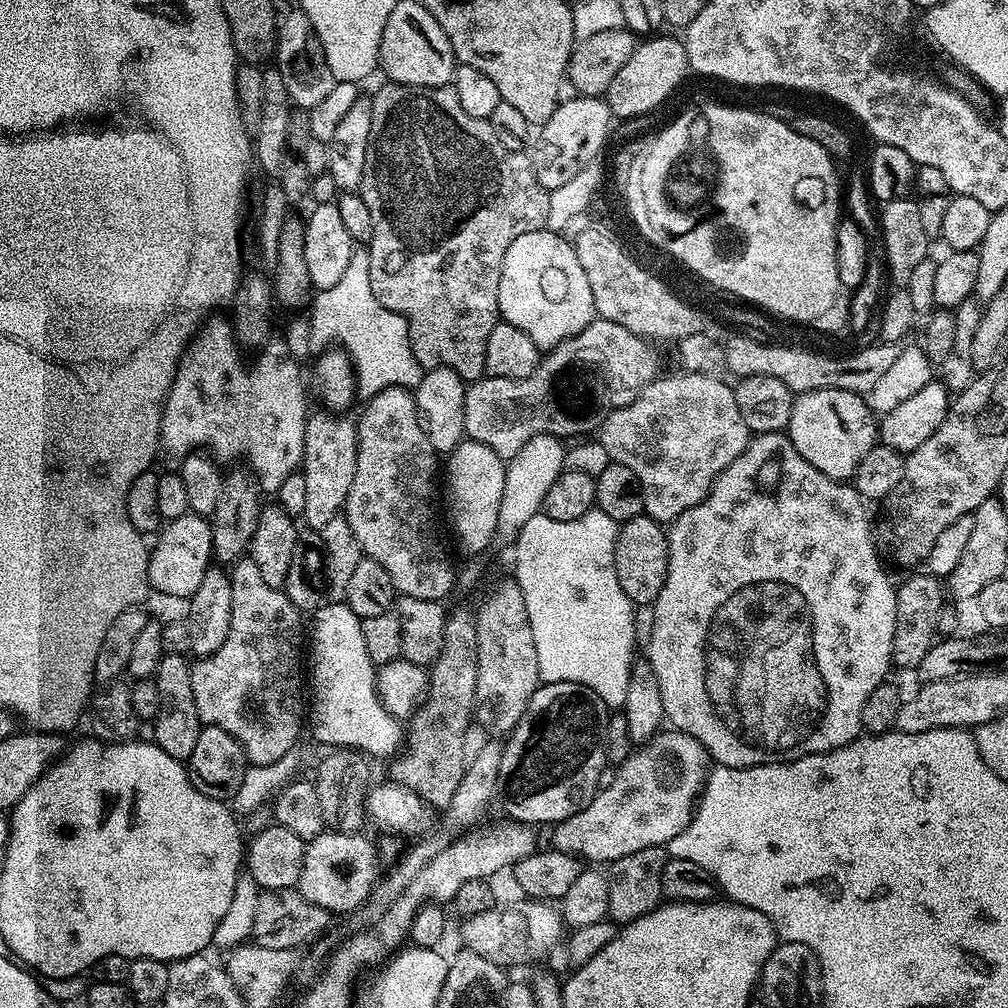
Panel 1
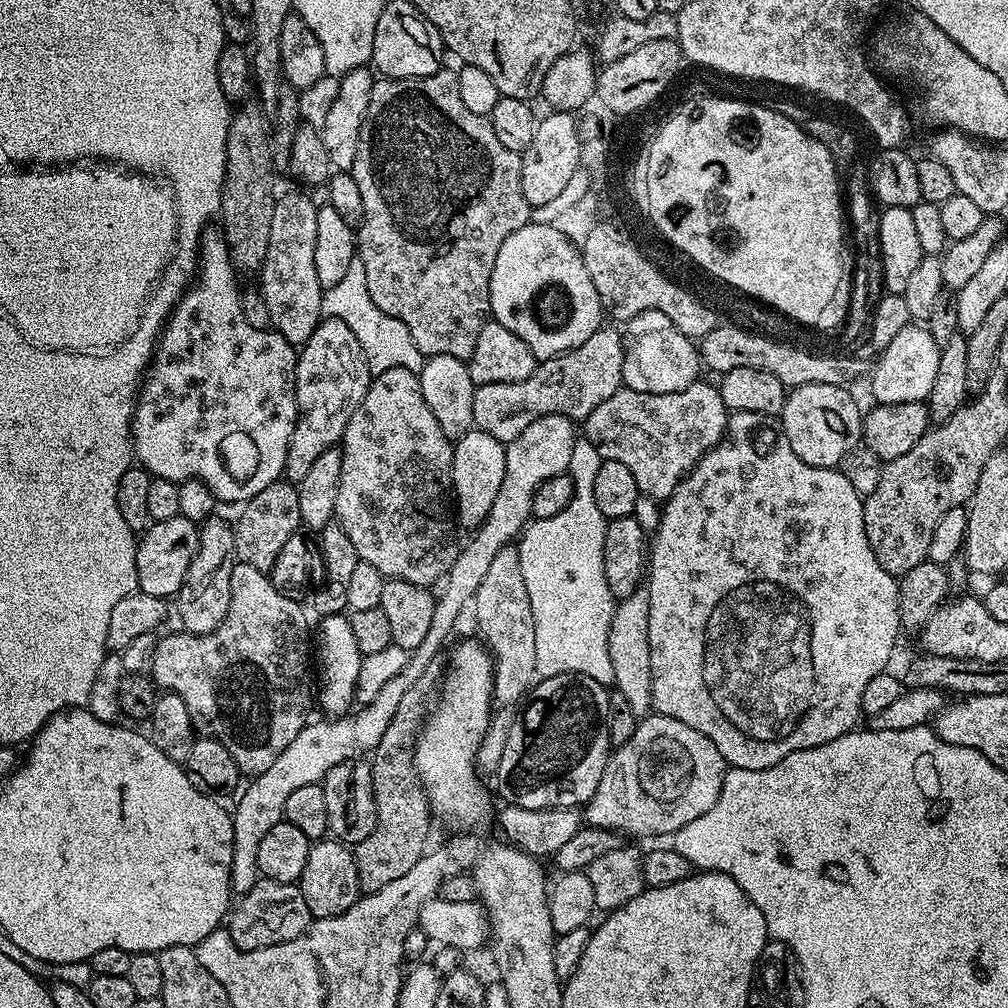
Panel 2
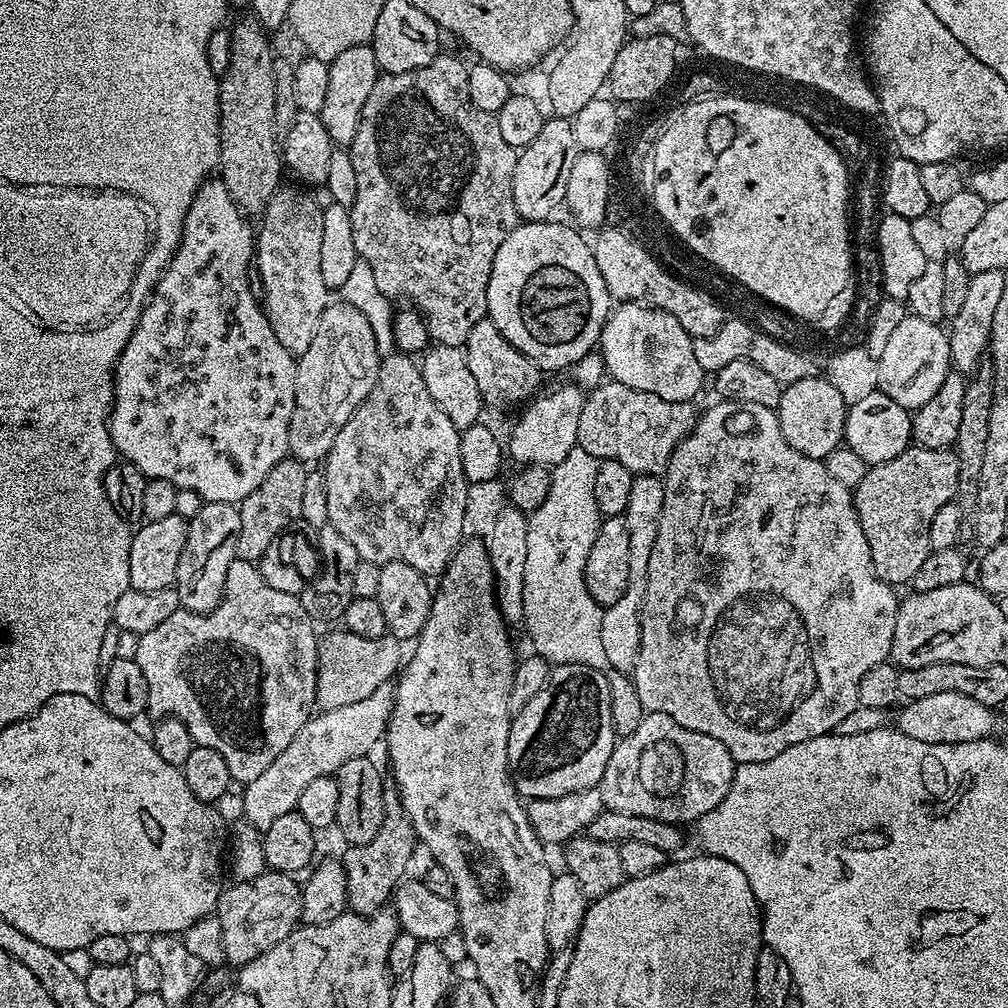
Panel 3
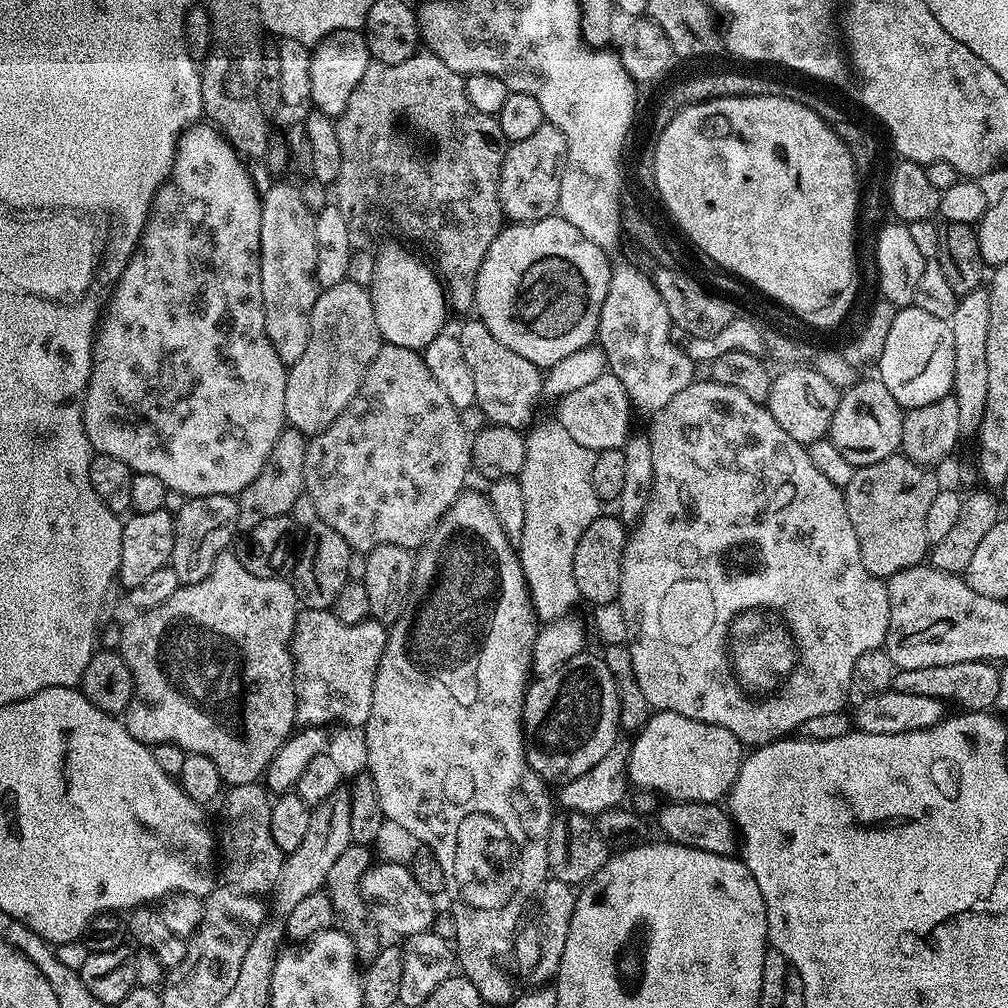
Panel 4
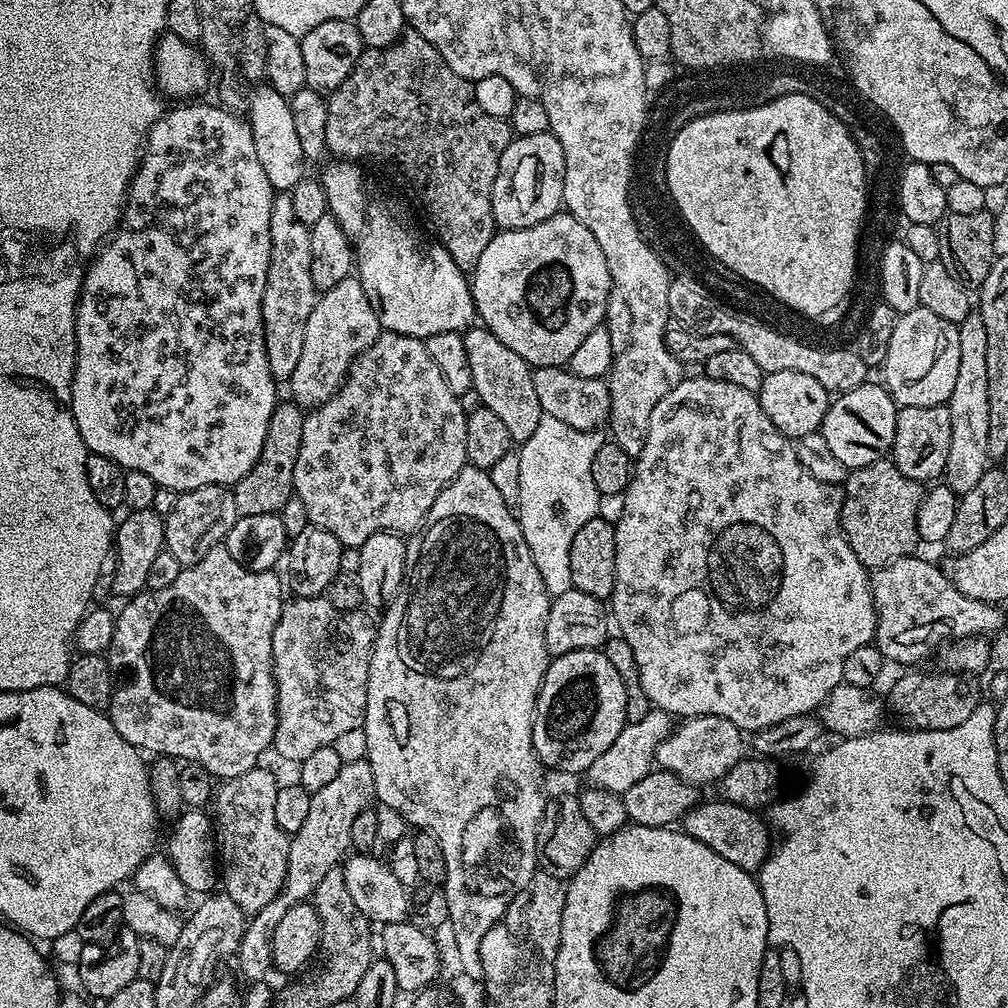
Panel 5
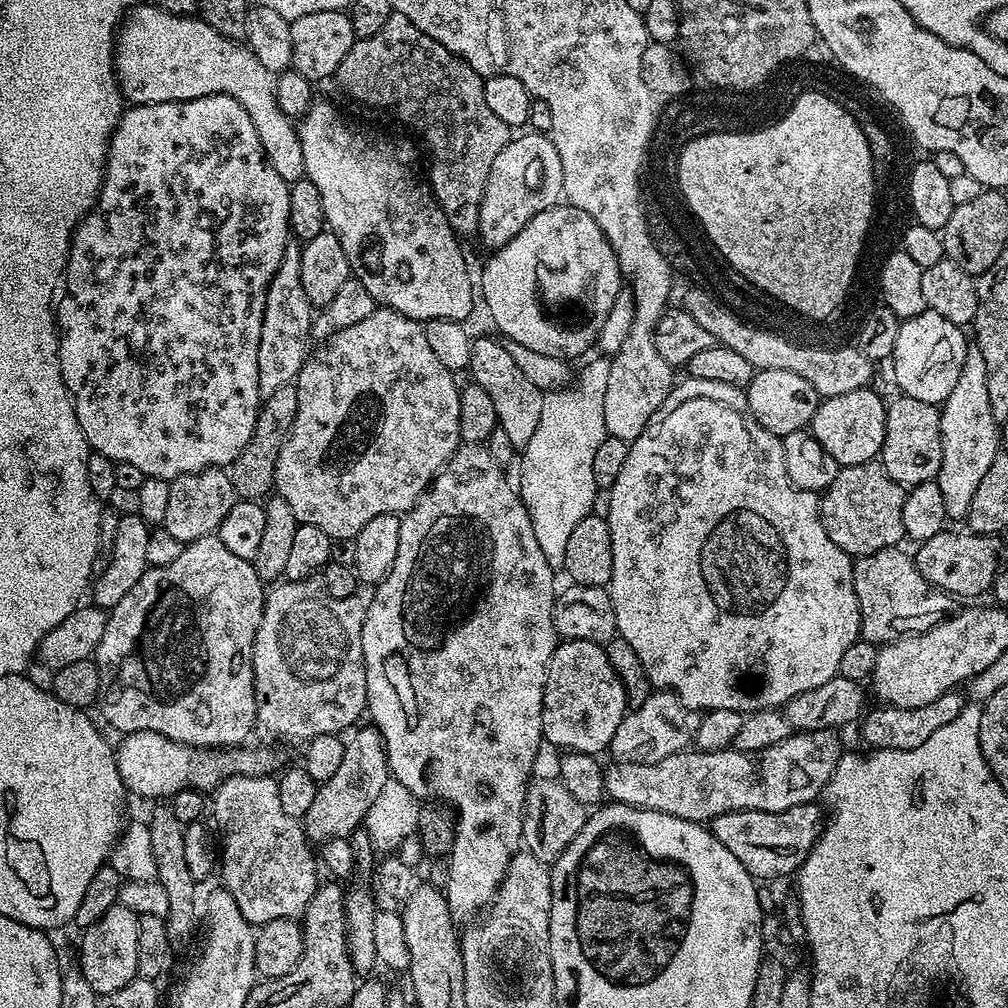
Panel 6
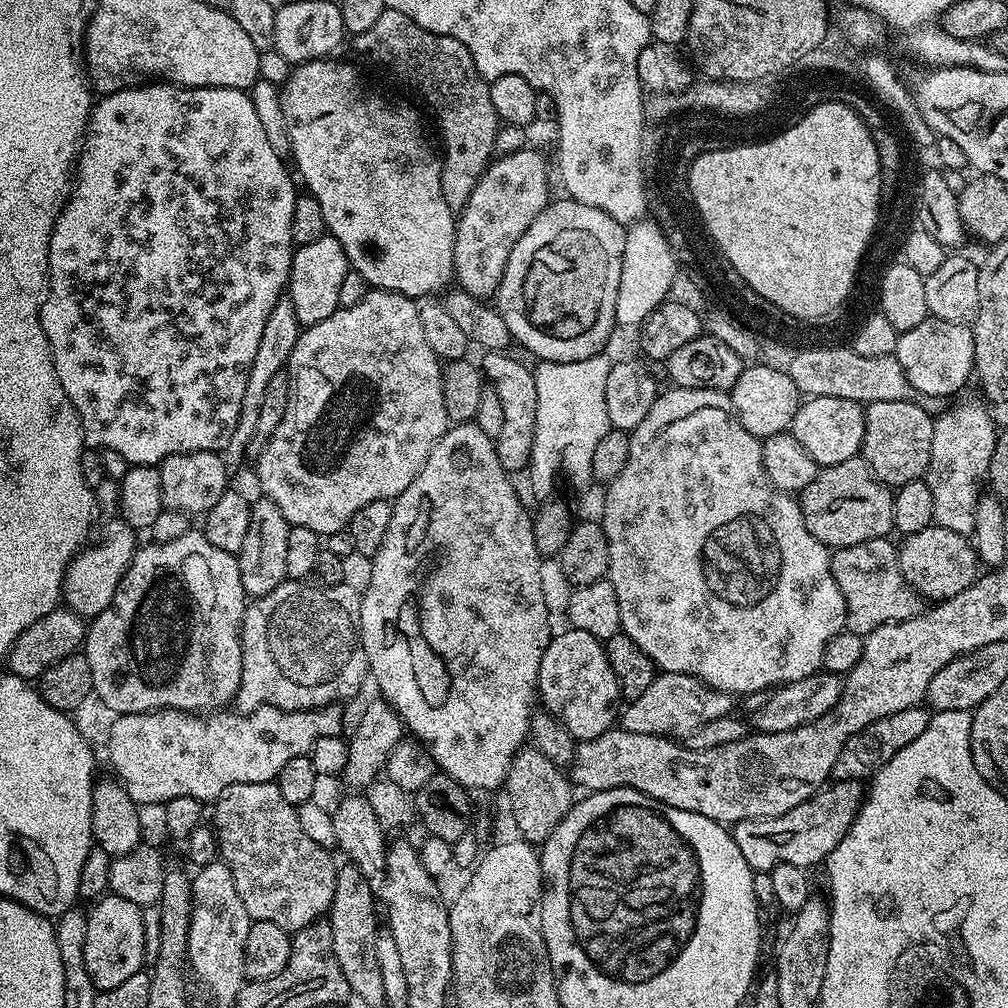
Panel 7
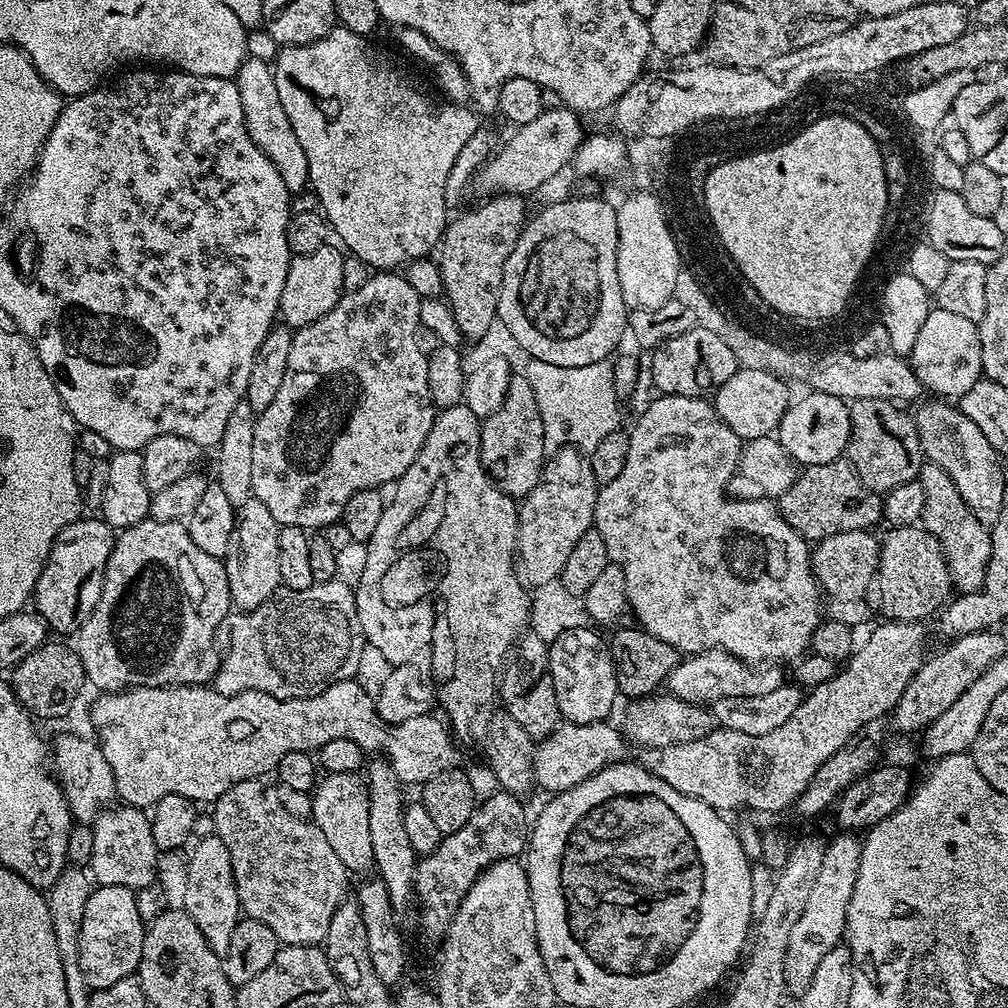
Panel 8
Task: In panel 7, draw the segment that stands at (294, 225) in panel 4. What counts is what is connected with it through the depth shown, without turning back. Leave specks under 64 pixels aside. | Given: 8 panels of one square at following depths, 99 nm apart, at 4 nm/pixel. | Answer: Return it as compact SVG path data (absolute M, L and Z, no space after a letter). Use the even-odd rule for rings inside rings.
M282 298L270 310L270 318L266 318L266 327L262 330L262 338L258 341L258 350L254 354L254 362L250 366L250 374L246 382L246 391L242 398L242 409L238 418L238 426L230 436L230 442L222 449L224 463L235 468L247 457L248 444L253 437L254 429L258 426L259 411L262 410L263 395L266 394L267 383L279 372L288 367L288 359L298 342L302 325L294 314L294 306L286 298Z

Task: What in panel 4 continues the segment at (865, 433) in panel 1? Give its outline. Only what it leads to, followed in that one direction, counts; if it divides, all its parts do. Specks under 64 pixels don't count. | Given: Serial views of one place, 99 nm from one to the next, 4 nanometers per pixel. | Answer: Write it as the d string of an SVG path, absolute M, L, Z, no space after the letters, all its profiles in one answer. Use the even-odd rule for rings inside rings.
M788 366L773 375L766 407L774 422L778 422L790 438L807 446L828 436L828 427L840 398L837 385L830 383L822 373L803 366Z

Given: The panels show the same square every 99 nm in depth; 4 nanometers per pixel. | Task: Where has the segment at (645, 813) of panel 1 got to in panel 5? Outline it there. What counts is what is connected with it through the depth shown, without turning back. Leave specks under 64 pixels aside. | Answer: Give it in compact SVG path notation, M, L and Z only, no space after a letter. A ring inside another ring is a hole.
M690 716L673 727L671 734L660 743L655 763L665 772L673 772L688 784L703 786L723 781L739 760L746 756L746 736L734 722L717 716Z

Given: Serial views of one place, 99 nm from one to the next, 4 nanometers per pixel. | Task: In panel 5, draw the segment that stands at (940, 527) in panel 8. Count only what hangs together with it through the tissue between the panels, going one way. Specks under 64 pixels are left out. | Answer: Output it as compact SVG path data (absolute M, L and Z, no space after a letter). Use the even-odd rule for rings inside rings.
M979 314L967 316L958 326L958 378L947 402L950 410L950 454L946 454L943 479L957 494L971 490L990 467L986 441L990 434L990 382L986 379L986 326Z

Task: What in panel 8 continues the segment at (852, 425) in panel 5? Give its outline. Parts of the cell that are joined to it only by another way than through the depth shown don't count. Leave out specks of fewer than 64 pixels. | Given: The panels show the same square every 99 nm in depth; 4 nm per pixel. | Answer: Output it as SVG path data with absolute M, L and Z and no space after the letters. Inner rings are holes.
M809 391L801 400L793 399L788 405L778 429L780 445L797 465L807 466L834 462L845 455L850 438L850 407L834 394Z

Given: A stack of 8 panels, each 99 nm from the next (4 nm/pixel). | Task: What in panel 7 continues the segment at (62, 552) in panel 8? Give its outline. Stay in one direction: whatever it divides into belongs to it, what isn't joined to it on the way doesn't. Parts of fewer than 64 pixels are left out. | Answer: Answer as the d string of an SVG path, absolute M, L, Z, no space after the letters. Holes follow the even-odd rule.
M113 518L113 520L106 521L100 541L97 544L89 543L81 548L76 557L68 564L68 572L63 577L63 603L85 618L102 614L102 610L106 610L106 606L110 606L110 602L130 566L132 556L138 547L136 536L138 536L137 529L131 528L125 520Z

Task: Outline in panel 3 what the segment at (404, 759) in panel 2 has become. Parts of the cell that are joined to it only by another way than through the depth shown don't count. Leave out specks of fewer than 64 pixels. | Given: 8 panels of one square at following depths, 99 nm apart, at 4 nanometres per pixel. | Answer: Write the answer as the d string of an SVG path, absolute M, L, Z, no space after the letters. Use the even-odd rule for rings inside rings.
M395 787L384 789L384 821L382 830L365 844L345 847L342 863L346 872L346 898L348 908L359 916L372 916L393 899L397 885L405 879L404 871L408 868L408 859L412 851L418 848L416 831L412 828L410 818L405 814L400 801L400 794Z

